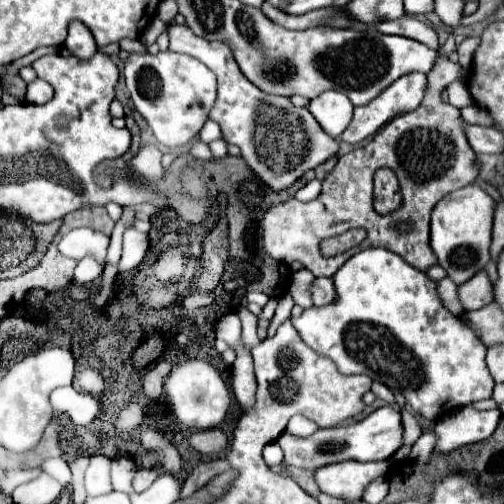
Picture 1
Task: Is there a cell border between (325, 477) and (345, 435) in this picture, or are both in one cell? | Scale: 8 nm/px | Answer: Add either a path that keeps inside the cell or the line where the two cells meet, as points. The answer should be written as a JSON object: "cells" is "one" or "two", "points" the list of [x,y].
{"cells":"two","points":[[315,471],[318,470],[318,468],[323,468],[327,465],[337,464],[338,462],[348,460],[362,462],[389,462]]}

